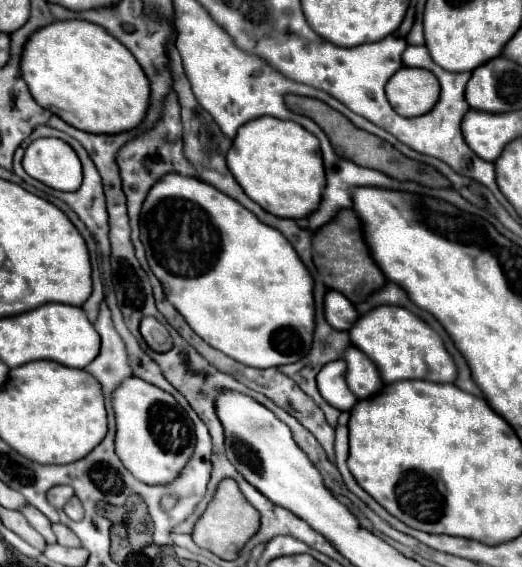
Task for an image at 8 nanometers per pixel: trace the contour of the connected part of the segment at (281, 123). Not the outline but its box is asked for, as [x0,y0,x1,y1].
[227,116,325,218]

